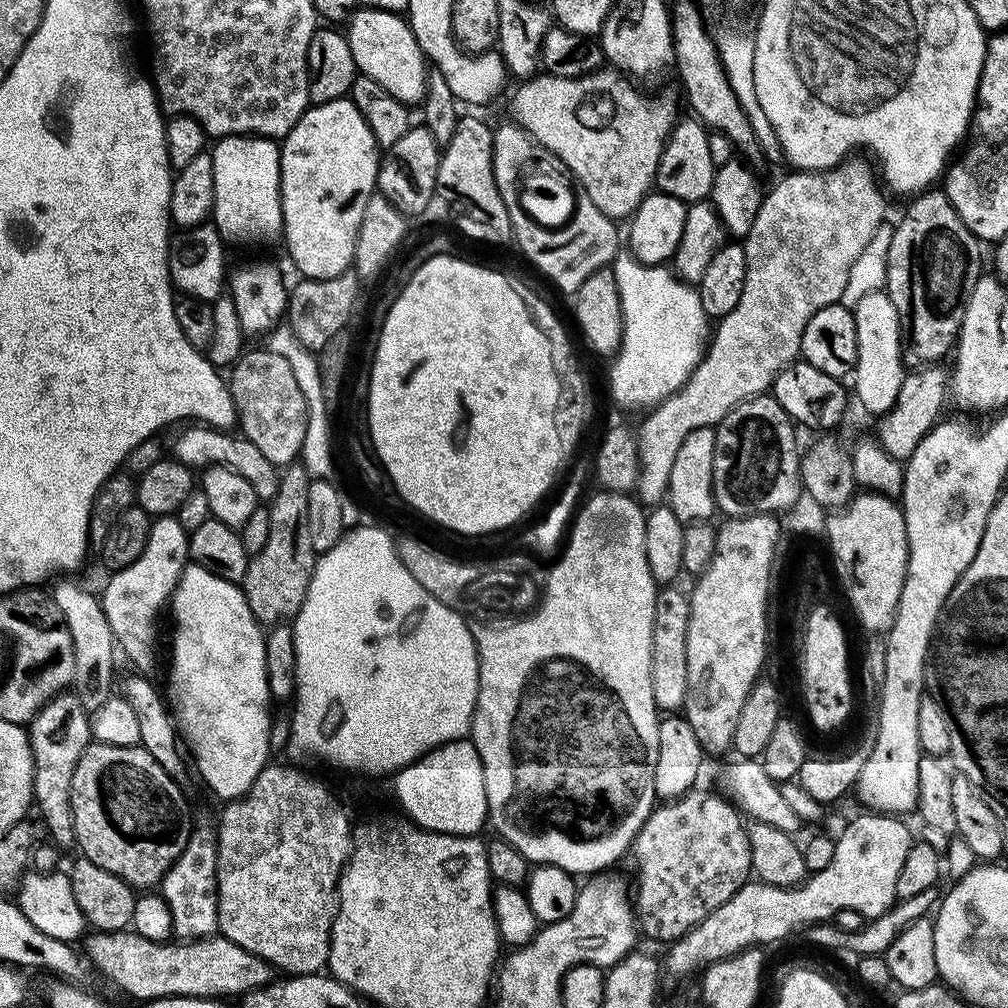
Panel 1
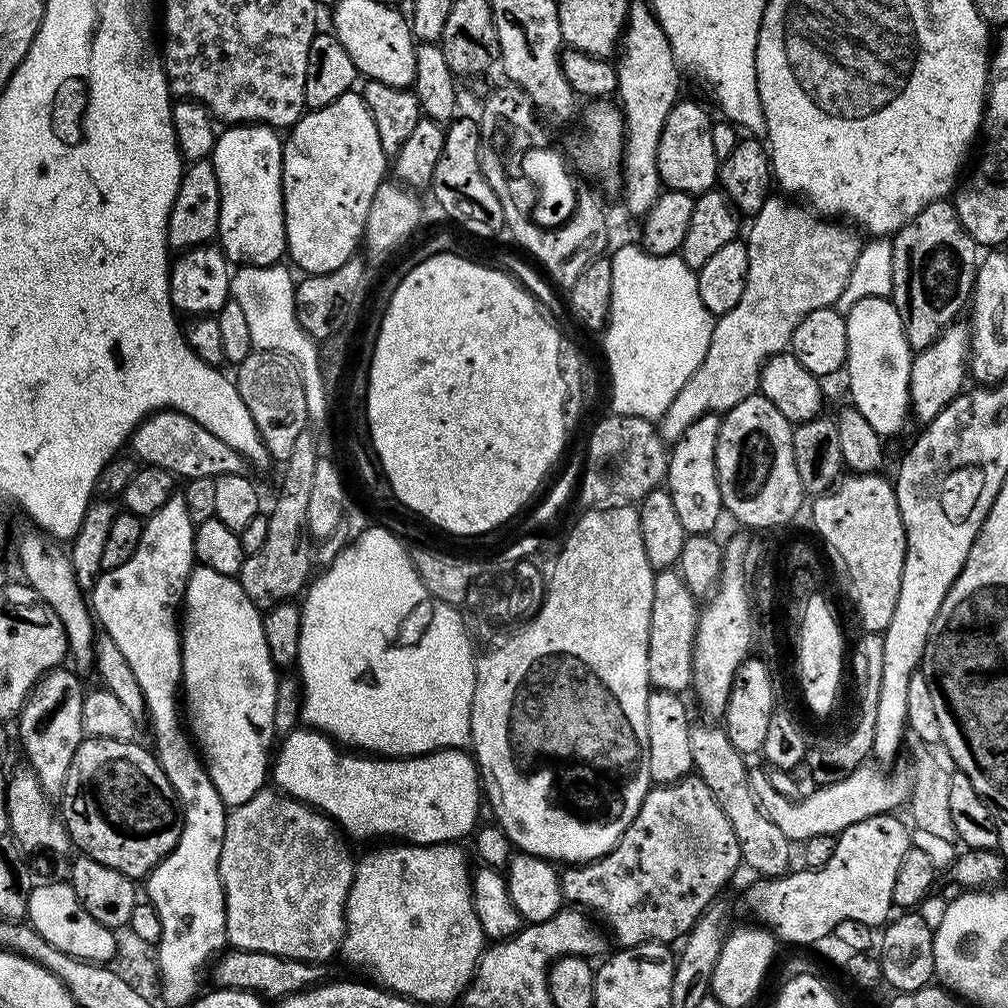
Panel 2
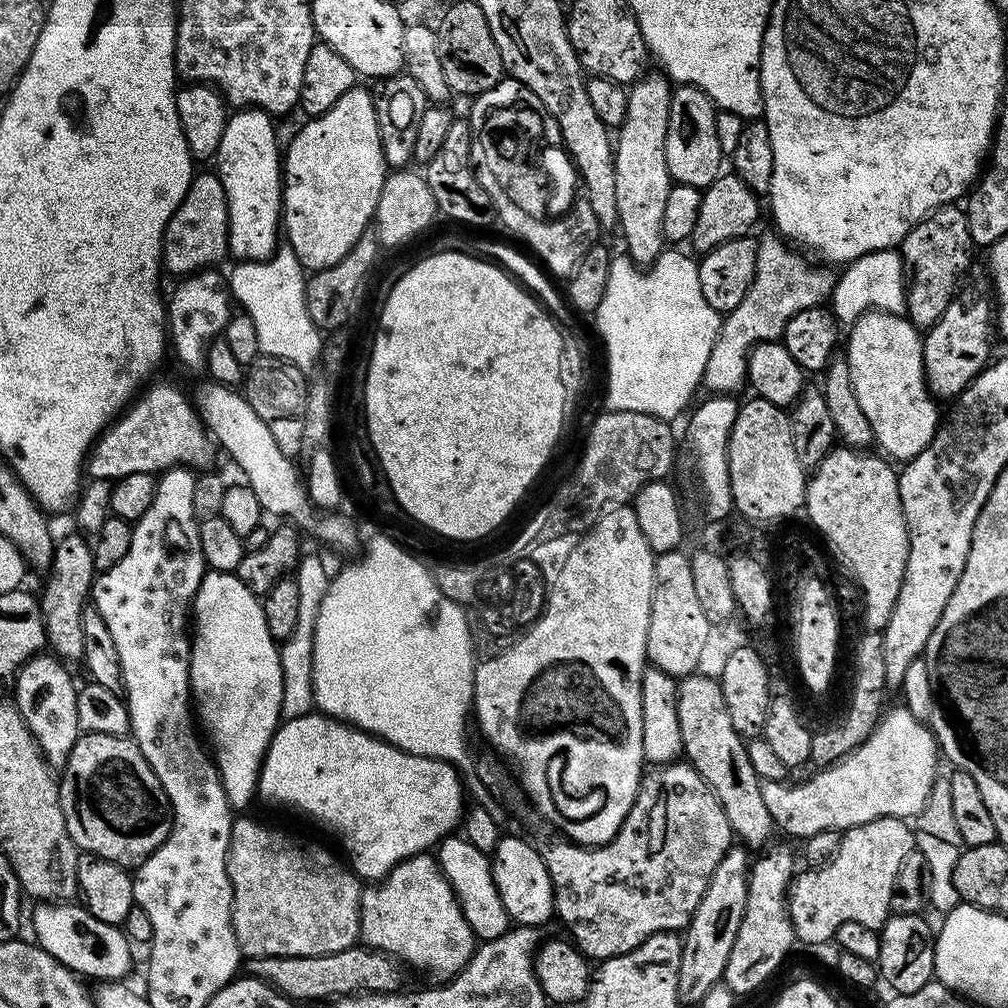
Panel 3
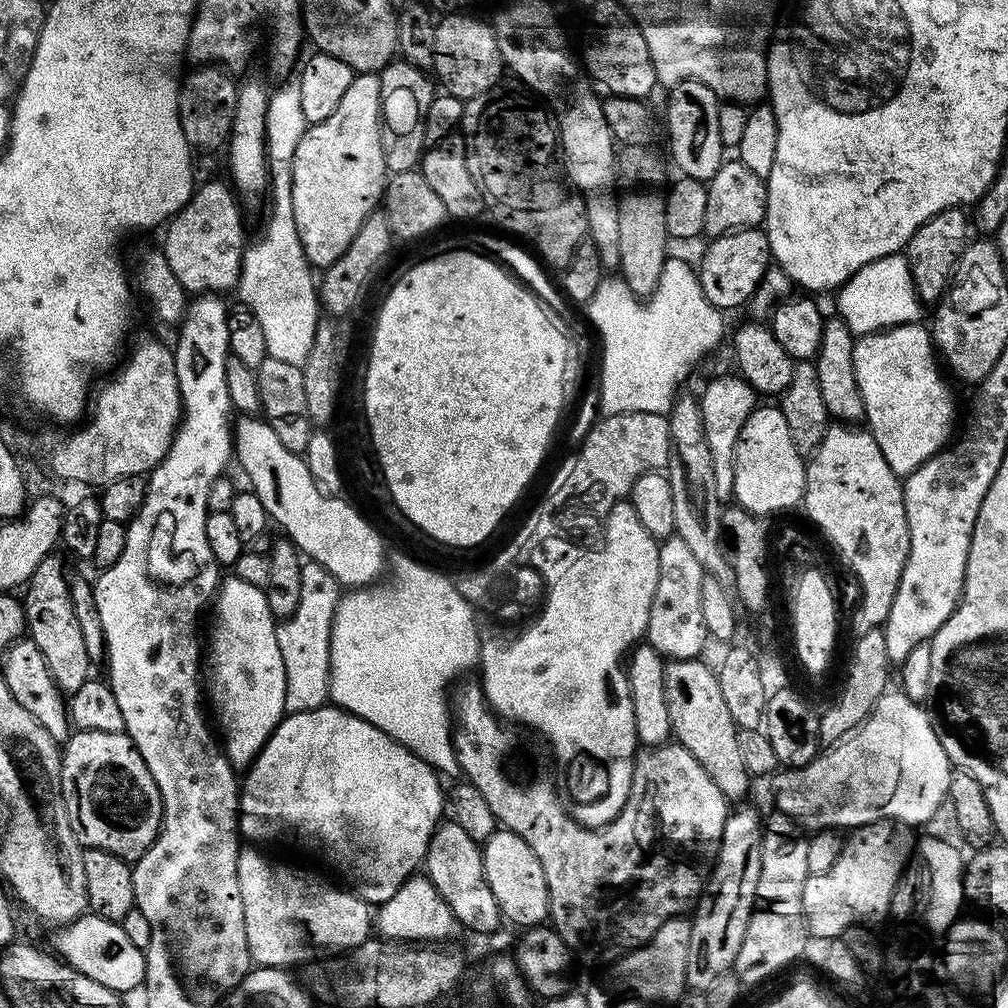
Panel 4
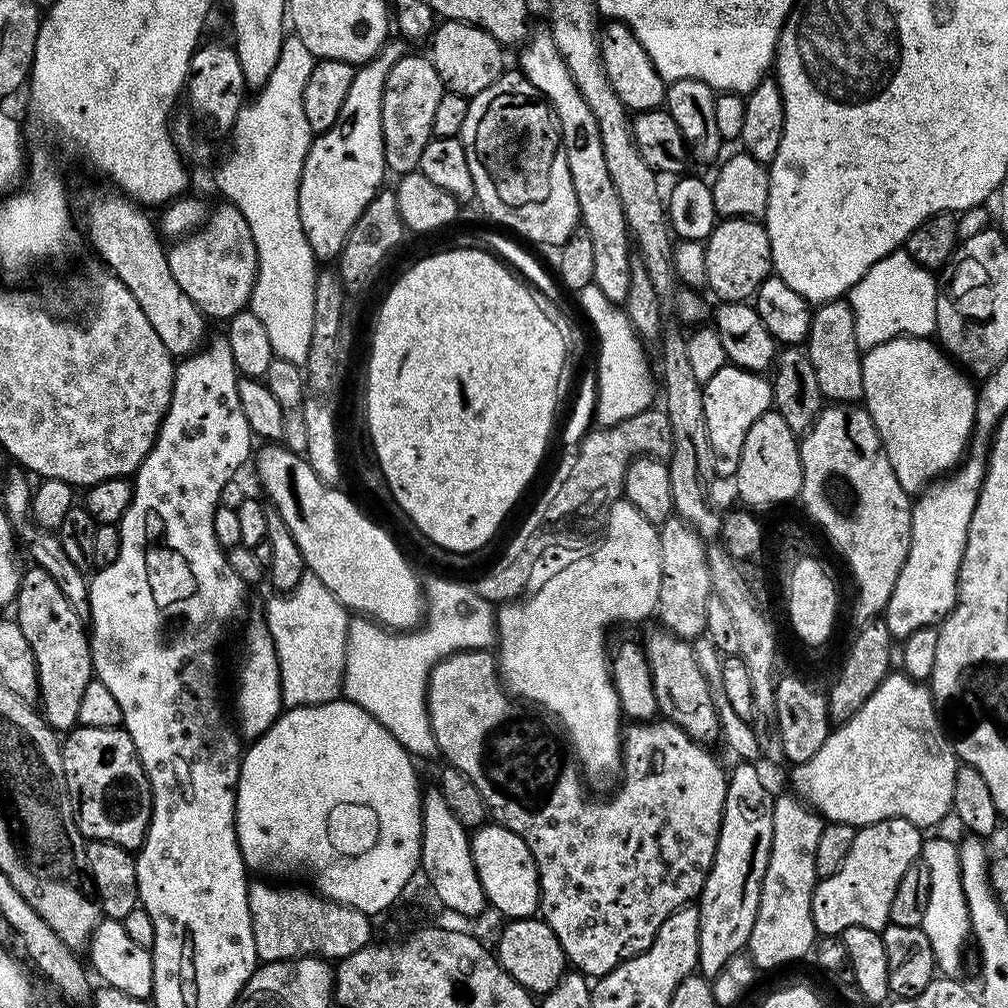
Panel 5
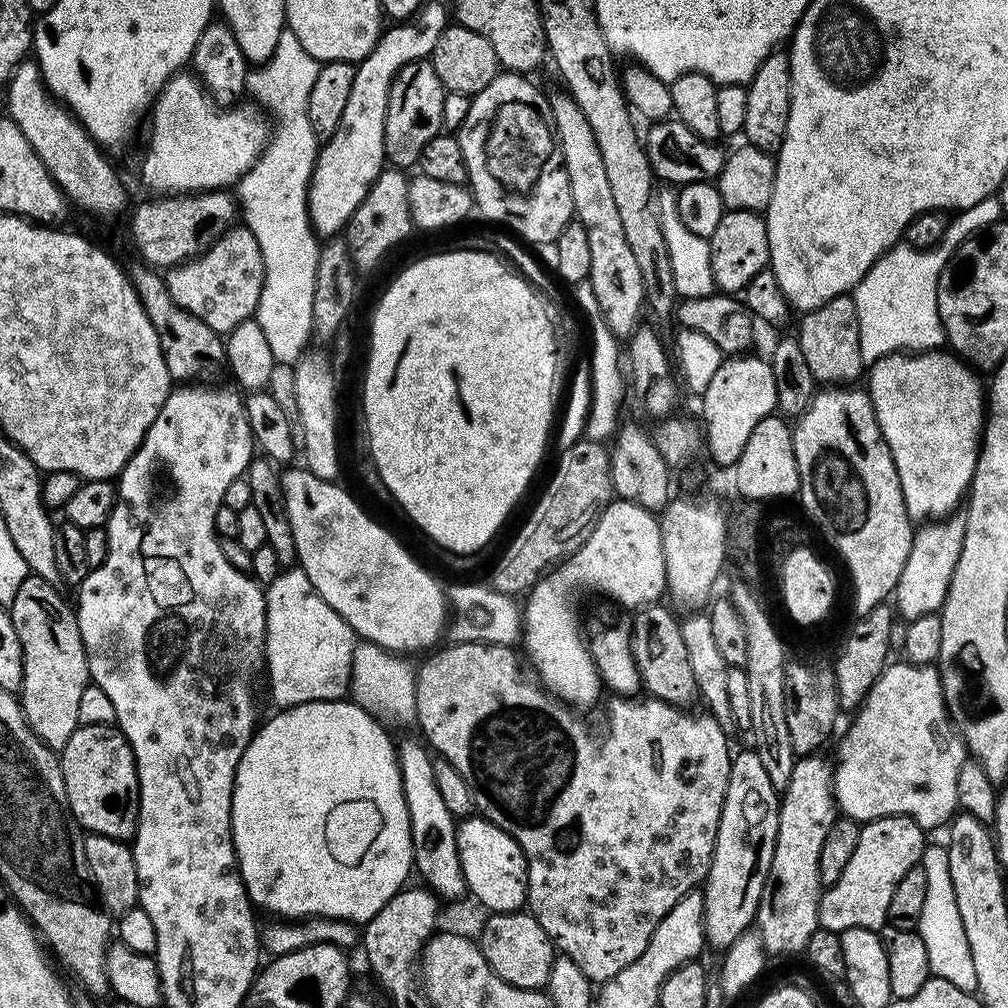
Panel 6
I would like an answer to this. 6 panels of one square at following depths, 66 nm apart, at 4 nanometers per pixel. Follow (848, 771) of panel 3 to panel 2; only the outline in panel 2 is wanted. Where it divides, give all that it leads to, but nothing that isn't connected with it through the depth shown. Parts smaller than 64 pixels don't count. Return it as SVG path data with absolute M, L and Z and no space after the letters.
M863 764L857 767L852 772L844 777L840 777L834 783L819 785L814 788L814 792L806 798L800 799L791 796L783 796L778 794L778 790L774 790L774 786L770 786L768 781L767 771L756 770L749 771L750 786L754 790L757 802L760 803L760 808L768 815L770 822L774 822L774 826L778 826L778 830L782 830L782 834L786 834L786 838L793 842L803 842L812 837L817 837L818 834L832 834L837 835L845 829L853 825L854 822L864 821L868 817L885 815L897 811L898 806L902 807L907 803L911 795L911 783L909 779L902 776L896 776L889 779L880 769L870 766L871 764Z

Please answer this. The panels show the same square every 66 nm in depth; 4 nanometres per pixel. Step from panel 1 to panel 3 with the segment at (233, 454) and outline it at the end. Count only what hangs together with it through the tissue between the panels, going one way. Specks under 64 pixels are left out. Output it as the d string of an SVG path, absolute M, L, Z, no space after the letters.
M155 384L145 387L127 409L101 432L100 439L92 445L86 457L89 477L115 482L126 474L160 474L177 466L193 470L213 467L213 441L189 397L187 400L172 384Z

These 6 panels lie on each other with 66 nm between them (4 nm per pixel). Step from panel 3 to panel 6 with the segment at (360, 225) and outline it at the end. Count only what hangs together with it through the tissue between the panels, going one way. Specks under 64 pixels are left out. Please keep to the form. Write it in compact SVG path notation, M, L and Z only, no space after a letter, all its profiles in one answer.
M425 3L411 19L393 23L393 28L381 35L368 57L356 64L354 86L346 101L342 122L338 122L338 130L334 130L332 137L323 141L317 151L312 180L308 183L308 217L312 219L317 237L332 238L343 233L354 210L358 210L362 198L366 198L374 178L378 178L386 164L384 123L390 86L402 66L431 57L438 38L442 38L449 24L450 12L445 5L443 8L440 4Z

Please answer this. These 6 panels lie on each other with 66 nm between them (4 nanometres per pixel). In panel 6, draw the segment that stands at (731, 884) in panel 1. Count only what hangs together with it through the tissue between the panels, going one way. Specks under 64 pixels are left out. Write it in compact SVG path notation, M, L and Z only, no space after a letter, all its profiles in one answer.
M462 640L449 643L449 648L437 647L431 653L433 656L421 668L415 669L415 723L420 724L421 730L424 731L423 739L433 749L436 747L440 751L437 753L443 759L449 760L454 770L462 774L462 778L466 778L466 786L470 786L475 811L494 826L509 832L518 842L518 846L522 846L522 854L528 863L527 911L531 912L538 926L546 930L557 953L571 958L574 966L578 966L578 970L582 970L582 974L586 974L586 978L592 981L593 985L599 986L614 978L618 970L626 970L630 962L642 958L642 950L650 946L650 938L654 930L658 930L658 922L662 922L662 918L666 918L666 914L670 914L670 910L674 910L674 906L678 906L678 902L686 898L686 894L697 891L707 880L714 858L726 786L730 782L733 758L733 753L728 752L730 740L725 736L722 726L718 726L716 719L707 714L695 716L694 713L688 712L692 710L685 710L655 698L612 698L608 704L608 733L596 748L596 740L592 737L591 730L580 721L581 713L573 710L564 701L557 700L547 688L537 683L526 671L521 653L517 649L516 653L514 649L500 643Z

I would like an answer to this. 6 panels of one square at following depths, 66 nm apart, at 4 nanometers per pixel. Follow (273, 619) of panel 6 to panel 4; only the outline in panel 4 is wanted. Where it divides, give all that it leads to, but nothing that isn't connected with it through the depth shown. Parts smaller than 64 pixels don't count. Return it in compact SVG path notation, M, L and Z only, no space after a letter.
M302 563L302 598L294 614L281 619L276 630L282 666L286 666L285 713L309 712L329 703L328 634L341 595L341 584L321 564Z

